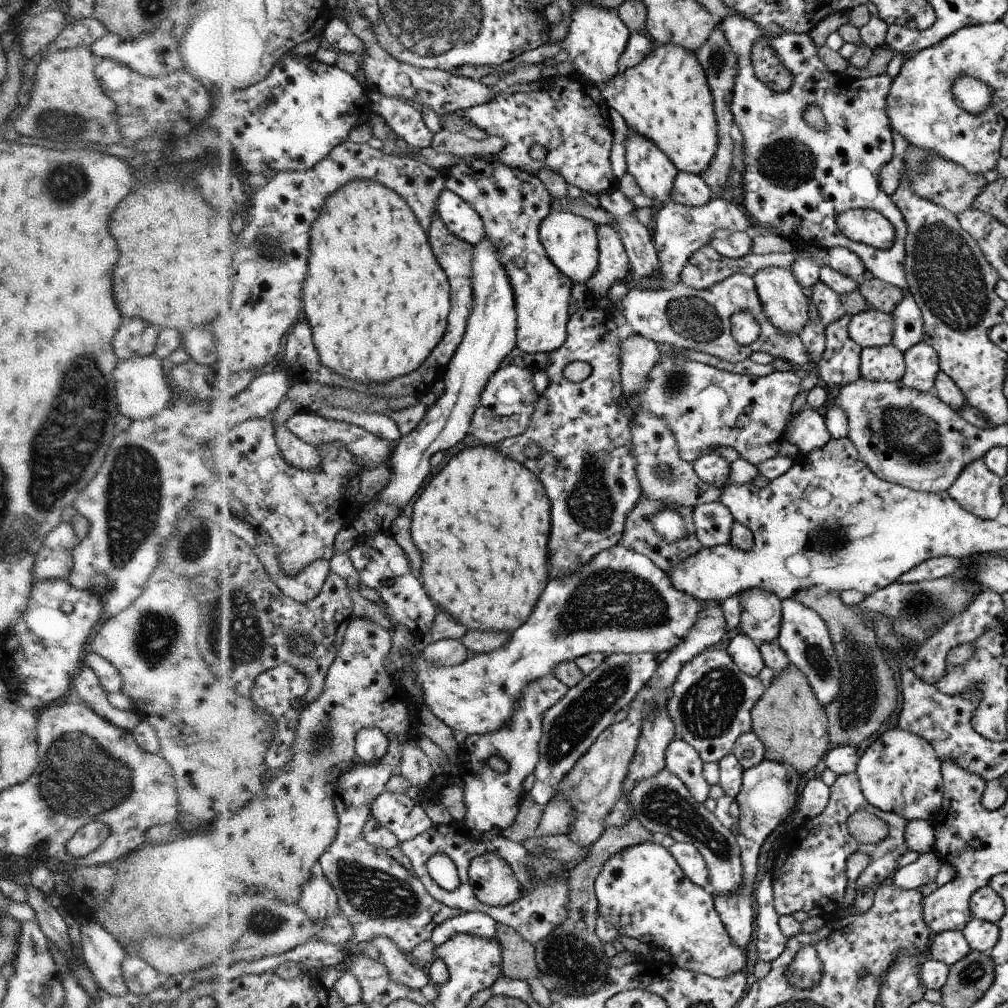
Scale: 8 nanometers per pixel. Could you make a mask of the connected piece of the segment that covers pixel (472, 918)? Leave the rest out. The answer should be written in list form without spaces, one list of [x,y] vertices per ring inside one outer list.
[[[468,912],[448,919],[439,925],[432,936],[435,946],[442,946],[450,942],[458,934],[468,933],[480,938],[494,938],[498,932],[497,922],[487,914],[481,912]]]

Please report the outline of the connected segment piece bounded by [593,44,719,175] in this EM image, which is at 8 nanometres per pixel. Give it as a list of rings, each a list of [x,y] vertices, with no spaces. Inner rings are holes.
[[[656,44],[639,65],[622,70],[610,82],[593,85],[607,106],[624,118],[627,128],[650,138],[680,171],[700,175],[711,165],[719,148],[719,124],[709,83],[694,52],[682,46]]]

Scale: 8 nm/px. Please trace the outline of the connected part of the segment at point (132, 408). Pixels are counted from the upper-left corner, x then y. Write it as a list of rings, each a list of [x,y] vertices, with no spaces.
[[[155,354],[128,362],[119,362],[114,369],[114,380],[119,413],[132,421],[148,420],[156,416],[160,410],[167,407],[170,394],[173,393],[164,377],[162,360]]]

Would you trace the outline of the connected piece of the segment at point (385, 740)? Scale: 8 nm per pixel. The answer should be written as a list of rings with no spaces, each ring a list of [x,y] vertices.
[[[372,726],[360,732],[356,752],[358,761],[365,764],[382,762],[382,758],[386,758],[388,750],[390,750],[390,737],[382,728]]]

